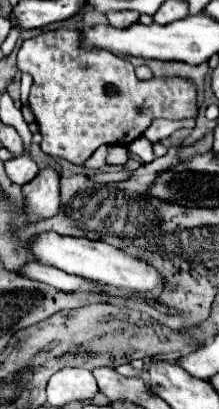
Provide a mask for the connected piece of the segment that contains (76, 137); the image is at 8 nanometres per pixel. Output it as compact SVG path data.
M56 29L40 33L38 37L26 39L18 51L18 69L30 73L34 83L30 89L28 105L36 115L36 123L42 133L42 151L72 161L76 165L86 163L92 153L102 145L130 145L138 139L146 127L158 119L180 121L198 115L196 103L196 83L184 77L152 77L148 81L140 81L134 73L134 65L118 55L110 55L106 51L80 51L78 49L78 31L72 29Z

